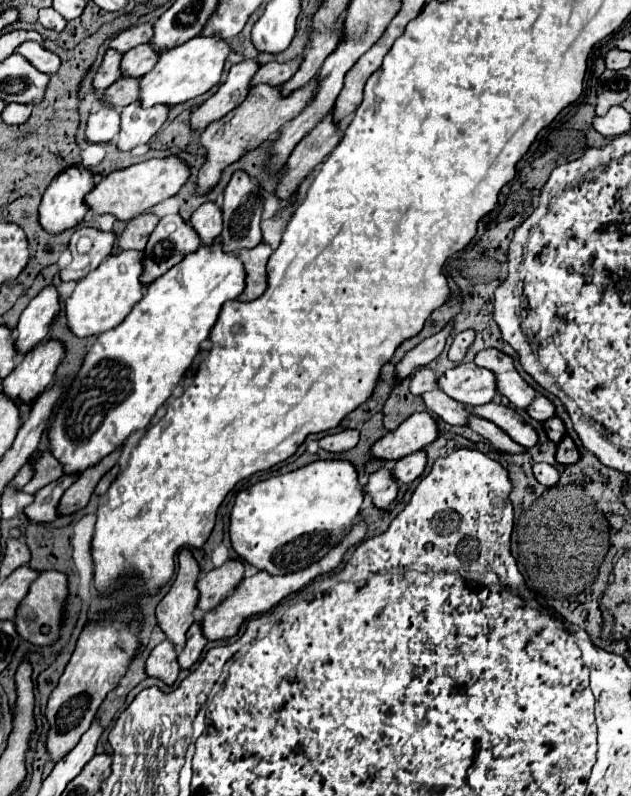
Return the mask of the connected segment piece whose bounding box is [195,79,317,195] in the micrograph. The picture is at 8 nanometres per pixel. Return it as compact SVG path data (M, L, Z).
M313 79L309 85L297 89L295 93L291 93L289 97L281 97L281 87L269 87L269 85L257 85L253 89L249 89L247 99L233 109L231 113L227 113L225 117L209 123L205 127L205 131L201 133L199 143L205 147L205 163L199 167L199 175L197 175L197 189L195 195L207 195L213 191L213 187L221 181L223 171L243 159L249 151L257 149L263 141L267 141L269 137L273 137L275 133L279 133L279 129L289 123L297 113L301 113L301 109L305 109L305 103L311 101L313 93L317 89L317 81Z

